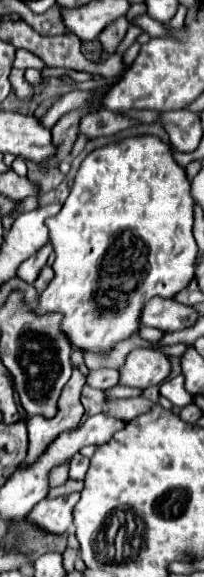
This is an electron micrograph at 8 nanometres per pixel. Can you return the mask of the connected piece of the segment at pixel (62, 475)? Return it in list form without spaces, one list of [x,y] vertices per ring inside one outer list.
[[[70,461],[62,463],[62,467],[54,467],[54,471],[50,471],[50,487],[58,487],[58,485],[64,485],[68,481],[68,469],[70,469]]]

